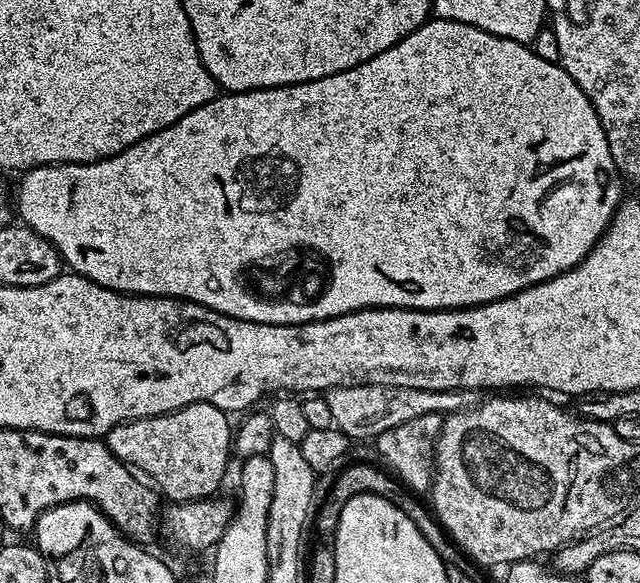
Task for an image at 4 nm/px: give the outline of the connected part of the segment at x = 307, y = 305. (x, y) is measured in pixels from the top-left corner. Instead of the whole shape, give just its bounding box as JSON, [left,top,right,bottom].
[16,17,624,326]

